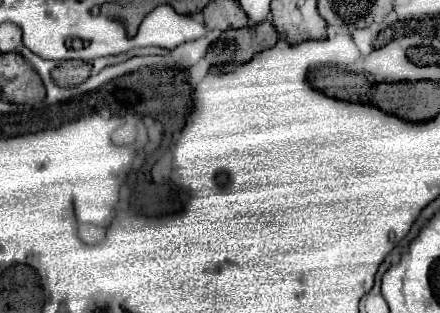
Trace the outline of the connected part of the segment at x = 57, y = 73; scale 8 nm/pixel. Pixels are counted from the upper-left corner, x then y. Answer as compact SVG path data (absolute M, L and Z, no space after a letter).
M63 60L59 66L51 72L51 78L55 80L57 86L77 86L83 84L91 76L91 64L83 60Z

